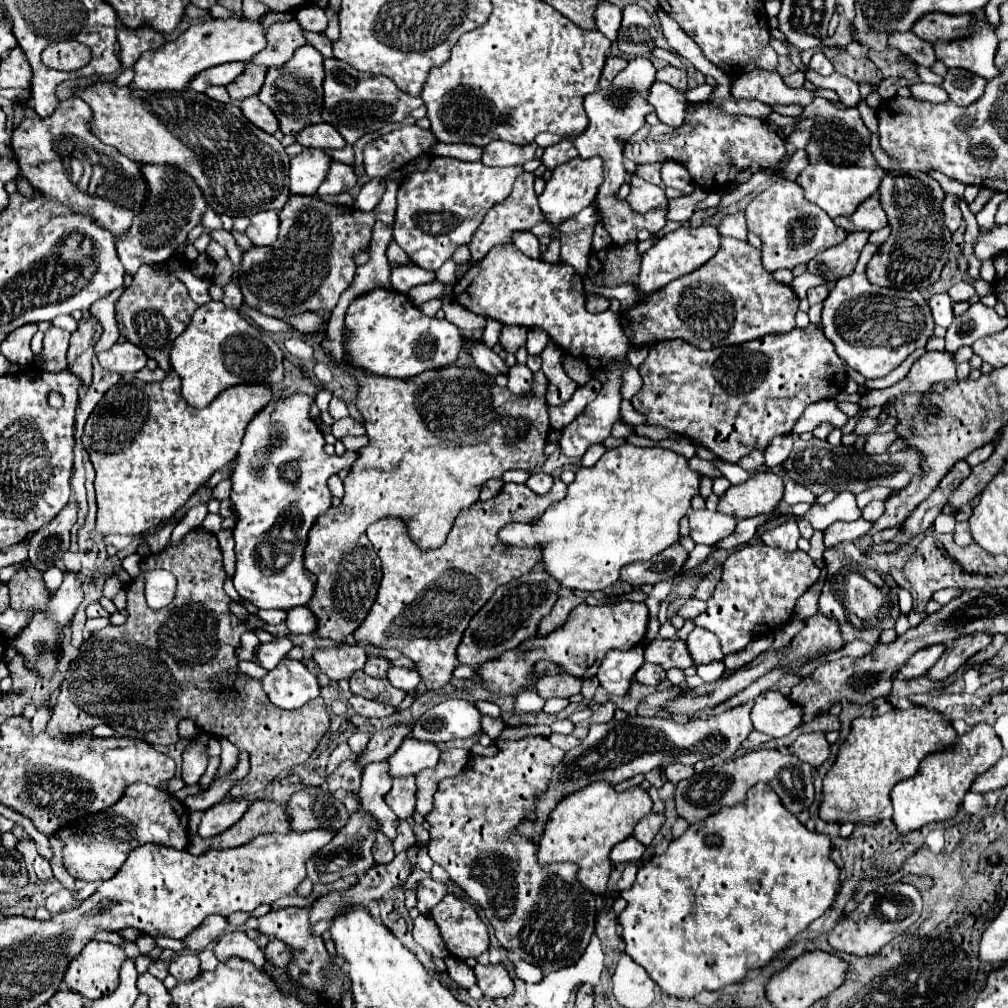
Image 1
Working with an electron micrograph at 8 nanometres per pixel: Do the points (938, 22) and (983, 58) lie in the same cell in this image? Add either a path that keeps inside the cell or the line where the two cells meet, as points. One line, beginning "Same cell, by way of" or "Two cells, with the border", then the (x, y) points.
Two cells, with the border (933, 44), (935, 41), (938, 40), (952, 41), (955, 39), (966, 37), (969, 34), (968, 26), (971, 26), (971, 14)

